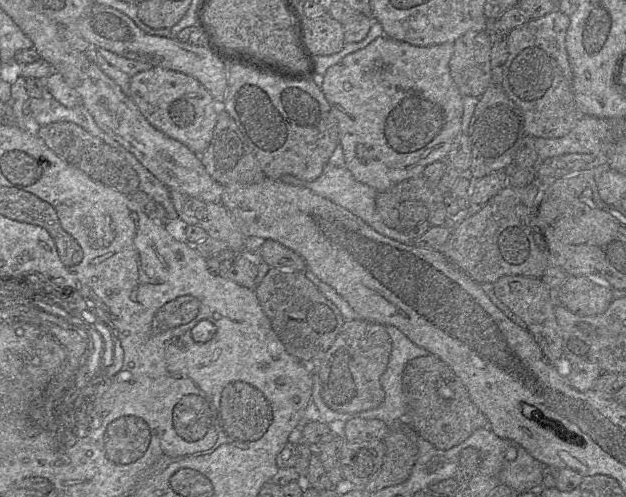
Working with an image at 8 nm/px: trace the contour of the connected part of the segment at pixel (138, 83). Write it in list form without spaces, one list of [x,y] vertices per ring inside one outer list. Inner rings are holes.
[[[152,67],[130,78],[129,98],[153,127],[181,142],[196,155],[204,153],[209,146],[221,105],[193,77]]]

